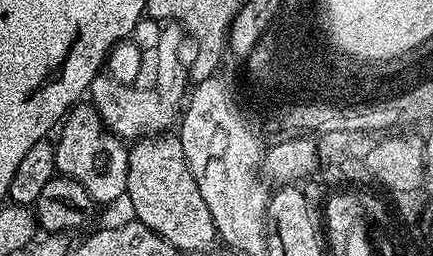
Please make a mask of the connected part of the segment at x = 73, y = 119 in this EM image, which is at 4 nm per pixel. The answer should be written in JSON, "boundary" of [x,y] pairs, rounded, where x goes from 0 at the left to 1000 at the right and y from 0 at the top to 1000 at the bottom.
{"boundary":[[[185,395],[155,438],[134,500],[136,551],[125,563],[129,672],[139,688],[196,723],[206,770],[222,797],[266,793],[293,754],[298,629],[296,563],[261,523],[210,395]]]}

